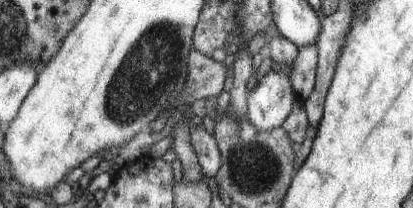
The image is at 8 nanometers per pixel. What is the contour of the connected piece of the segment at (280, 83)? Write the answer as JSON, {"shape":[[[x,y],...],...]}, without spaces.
{"shape":[[[271,68],[247,93],[248,121],[258,131],[278,127],[289,114],[295,98],[290,78],[283,71]]]}

